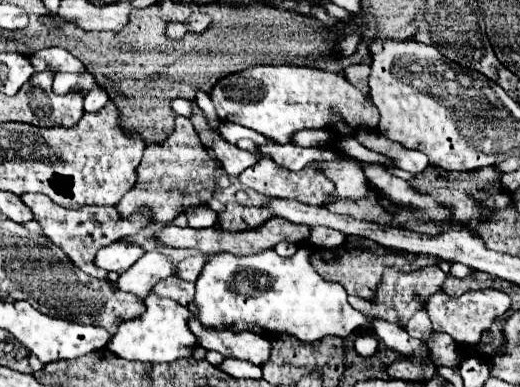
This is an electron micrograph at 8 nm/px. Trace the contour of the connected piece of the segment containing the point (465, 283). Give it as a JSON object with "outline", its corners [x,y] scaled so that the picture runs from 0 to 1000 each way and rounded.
{"outline":[[[912,711],[904,716],[892,716],[892,721],[865,721],[858,736],[854,736],[854,752],[862,752],[865,762],[888,762],[892,752],[900,747],[915,747],[915,726],[912,726]]]}

